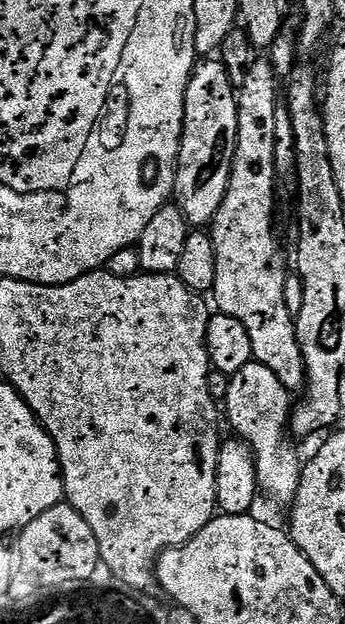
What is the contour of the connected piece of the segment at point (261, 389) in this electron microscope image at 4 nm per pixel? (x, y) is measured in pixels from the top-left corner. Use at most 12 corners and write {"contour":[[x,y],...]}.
{"contour":[[252,361],[226,422],[255,455],[262,494],[294,503],[304,469],[292,392]]}

